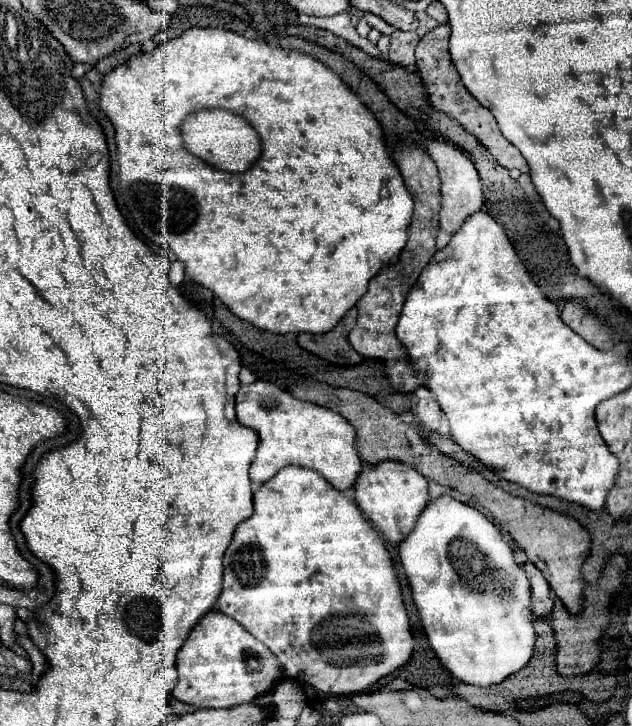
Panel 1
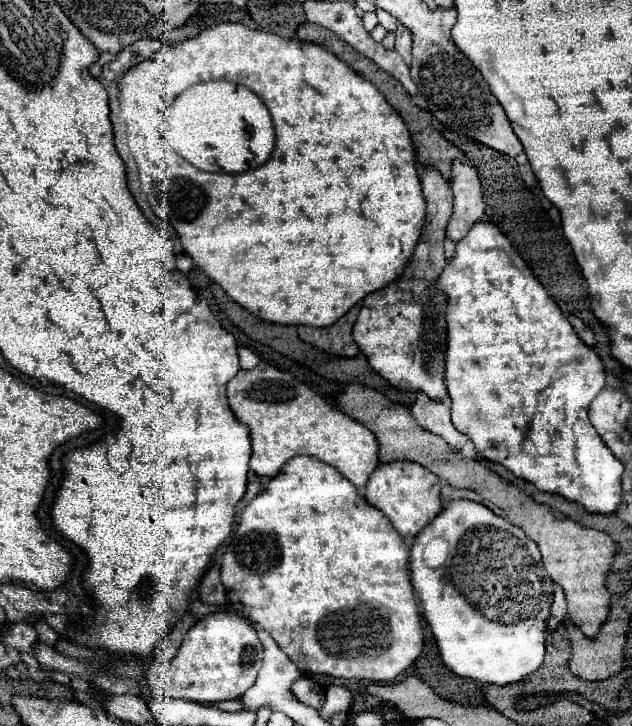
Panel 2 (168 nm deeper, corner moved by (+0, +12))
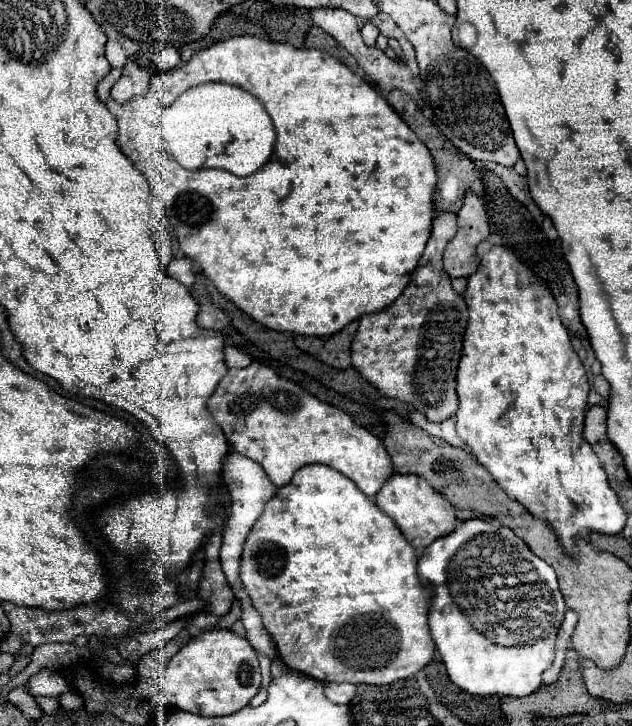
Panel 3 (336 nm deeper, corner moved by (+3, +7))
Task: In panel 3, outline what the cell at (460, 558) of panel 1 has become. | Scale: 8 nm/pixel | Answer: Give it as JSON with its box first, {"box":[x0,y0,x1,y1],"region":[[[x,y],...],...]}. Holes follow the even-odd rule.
{"box":[417,519,565,697],"region":[[[467,519],[467,521],[459,523],[449,535],[443,535],[443,537],[435,539],[423,551],[423,555],[419,557],[419,563],[417,563],[417,575],[423,583],[423,587],[433,589],[431,599],[429,599],[429,629],[431,629],[431,637],[433,637],[435,645],[437,645],[437,651],[439,651],[445,667],[447,667],[447,675],[457,687],[461,687],[463,691],[467,691],[471,695],[481,695],[481,697],[487,697],[487,695],[525,697],[525,695],[533,693],[543,683],[543,671],[553,661],[553,639],[557,635],[557,629],[561,625],[561,617],[565,613],[565,601],[563,601],[563,595],[559,591],[555,571],[543,559],[533,555],[523,539],[519,539],[509,527],[503,527],[499,521]]]}

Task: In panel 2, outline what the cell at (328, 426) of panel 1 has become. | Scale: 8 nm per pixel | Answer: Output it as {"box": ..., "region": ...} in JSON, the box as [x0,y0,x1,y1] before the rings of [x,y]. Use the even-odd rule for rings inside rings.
{"box":[226,362,380,488],"region":[[[260,362],[252,370],[240,370],[228,382],[226,396],[236,420],[250,430],[250,470],[258,476],[274,478],[290,458],[302,454],[334,466],[356,488],[364,488],[380,462],[376,436],[364,424],[352,420],[310,386],[272,364]]]}

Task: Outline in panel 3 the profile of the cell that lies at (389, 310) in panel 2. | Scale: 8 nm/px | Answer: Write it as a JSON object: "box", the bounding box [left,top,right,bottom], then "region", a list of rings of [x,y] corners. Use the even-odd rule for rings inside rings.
{"box":[351,213,467,423],"region":[[[437,213],[433,219],[431,237],[427,241],[425,253],[419,259],[409,285],[403,293],[385,309],[377,313],[367,313],[359,319],[359,329],[351,343],[353,367],[373,383],[385,397],[393,397],[413,405],[417,411],[425,413],[429,421],[439,423],[455,415],[457,411],[457,393],[455,393],[455,371],[461,357],[461,341],[467,325],[467,305],[459,293],[451,289],[451,281],[443,271],[443,251],[453,233],[457,231],[455,213]]]}

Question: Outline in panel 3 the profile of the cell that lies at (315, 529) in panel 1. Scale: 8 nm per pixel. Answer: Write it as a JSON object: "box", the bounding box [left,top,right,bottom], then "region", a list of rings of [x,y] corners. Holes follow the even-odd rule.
{"box":[239,465,435,685],"region":[[[305,465],[305,467],[301,467],[293,475],[293,479],[287,485],[283,485],[277,491],[277,495],[273,495],[265,503],[263,515],[259,515],[257,523],[253,525],[253,529],[249,531],[249,535],[243,543],[243,553],[239,559],[239,581],[243,583],[243,589],[249,593],[253,607],[261,615],[263,625],[265,625],[267,633],[271,635],[281,661],[291,671],[305,673],[305,675],[319,679],[323,683],[347,681],[347,683],[389,685],[389,683],[395,683],[399,679],[407,679],[407,677],[415,675],[433,659],[435,643],[431,639],[429,625],[427,625],[427,605],[429,605],[431,591],[419,583],[417,555],[415,555],[413,547],[407,543],[407,539],[403,537],[399,527],[393,523],[393,519],[389,515],[385,515],[375,505],[373,499],[363,495],[359,489],[355,489],[355,485],[345,475],[341,475],[339,471],[335,471],[327,465]]]}

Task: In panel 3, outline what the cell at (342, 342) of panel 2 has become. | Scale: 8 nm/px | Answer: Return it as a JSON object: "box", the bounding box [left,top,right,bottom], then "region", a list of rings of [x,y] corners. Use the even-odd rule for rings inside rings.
{"box":[295,321,357,369],"region":[[[351,321],[343,331],[331,335],[331,337],[305,337],[297,335],[295,345],[301,351],[311,353],[319,361],[337,367],[337,369],[347,369],[351,365],[351,339],[357,331],[357,321]]]}

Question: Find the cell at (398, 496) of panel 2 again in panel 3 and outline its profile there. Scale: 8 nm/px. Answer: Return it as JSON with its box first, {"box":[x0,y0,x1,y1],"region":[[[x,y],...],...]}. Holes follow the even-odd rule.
{"box":[375,473,457,553],"region":[[[393,473],[383,483],[381,491],[375,495],[375,505],[397,523],[397,527],[401,529],[401,533],[405,535],[405,539],[413,545],[417,553],[421,553],[437,537],[451,533],[453,527],[457,525],[455,507],[439,491],[435,491],[425,479],[417,475]]]}

